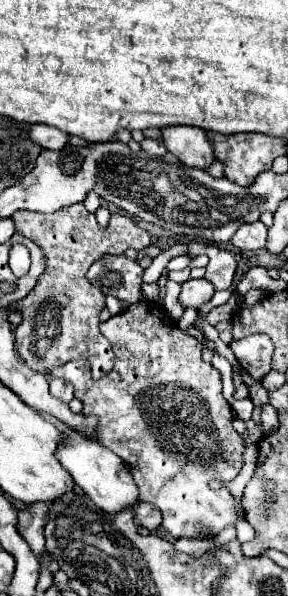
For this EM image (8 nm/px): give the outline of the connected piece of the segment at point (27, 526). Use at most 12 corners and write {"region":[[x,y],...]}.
{"region":[[45,503],[21,511],[17,529],[39,563],[45,553]]}

